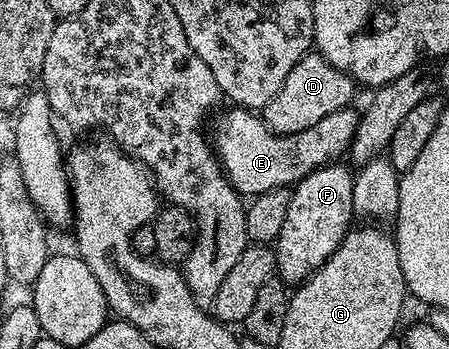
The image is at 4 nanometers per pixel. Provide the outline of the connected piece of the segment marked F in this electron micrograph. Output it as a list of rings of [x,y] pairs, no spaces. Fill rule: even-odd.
[[[327,164],[313,170],[294,183],[290,190],[284,228],[280,228],[280,236],[276,240],[276,274],[287,284],[301,284],[312,277],[322,267],[324,260],[328,260],[328,256],[340,248],[355,221],[352,204],[354,174],[349,165],[334,165]]]

